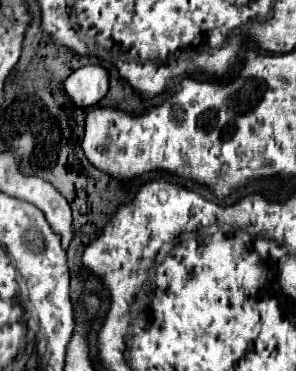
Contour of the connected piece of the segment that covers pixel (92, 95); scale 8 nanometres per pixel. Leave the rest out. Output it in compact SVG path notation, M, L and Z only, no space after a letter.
M82 66L66 78L64 90L78 108L90 108L106 96L108 72L102 66Z

